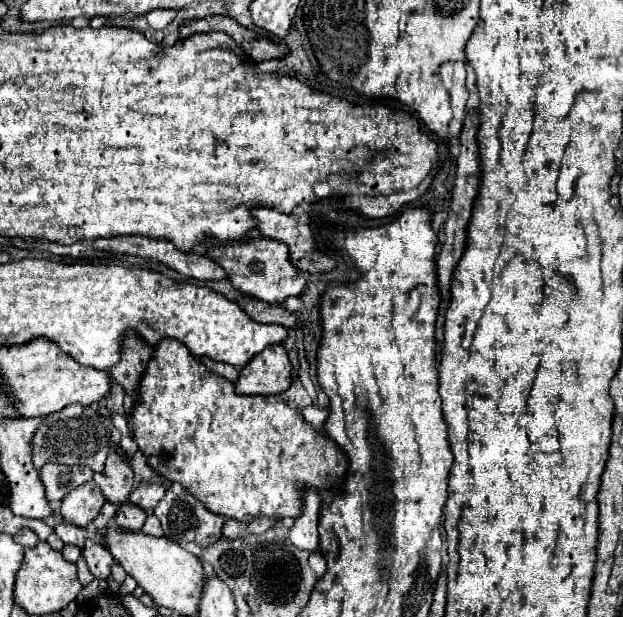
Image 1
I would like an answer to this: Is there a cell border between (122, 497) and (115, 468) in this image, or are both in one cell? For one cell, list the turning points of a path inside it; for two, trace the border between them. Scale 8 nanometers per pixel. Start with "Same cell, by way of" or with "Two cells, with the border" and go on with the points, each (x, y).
Same cell, by way of (117, 483)

